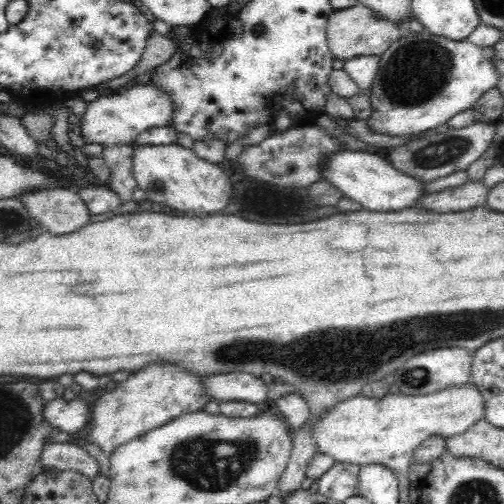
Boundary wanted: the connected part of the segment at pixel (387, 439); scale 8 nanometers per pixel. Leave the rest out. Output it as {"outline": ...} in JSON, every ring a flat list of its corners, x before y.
{"outline":[[472,384,423,396,401,395,392,390,380,400,360,395,340,401,315,422,311,435,317,452,333,456,338,463,384,464,391,468,399,480,401,496,407,498,411,487,407,467,415,448,434,435,444,439,458,436,484,418,484,397]]}

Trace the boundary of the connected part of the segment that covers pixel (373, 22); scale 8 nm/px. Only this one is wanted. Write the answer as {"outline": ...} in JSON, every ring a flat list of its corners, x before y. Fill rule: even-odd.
{"outline":[[358,2,352,8,332,10,326,18,325,29,326,44,333,58,344,61,359,56,381,55,399,39,398,33,401,32,396,23]]}

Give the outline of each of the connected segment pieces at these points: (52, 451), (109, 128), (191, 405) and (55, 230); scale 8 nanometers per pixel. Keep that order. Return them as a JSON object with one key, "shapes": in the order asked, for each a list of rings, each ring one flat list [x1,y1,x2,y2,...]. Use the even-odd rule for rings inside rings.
{"shapes":[[[66,442,46,445,38,463,43,466,51,466,58,471,76,471,88,477,90,481,100,474,100,465,92,455,89,455,82,446]],[[134,85,121,93,101,94,88,101,86,112,80,118,81,138,86,145,101,145,104,149,112,146,133,146,142,132,153,127,164,127,173,123,173,107,168,93,154,85]],[[152,364,132,372,128,380,120,382,113,391,106,392,94,402,84,446,90,444,110,456,116,448,146,431,158,428,181,414,202,411,208,399,198,375,176,368,176,365]],[[47,187,46,189,33,189,32,191,16,197,25,206,30,218,39,224,44,230,54,236,76,232,89,222,90,213,86,203,78,197,75,189,64,187]]]}

